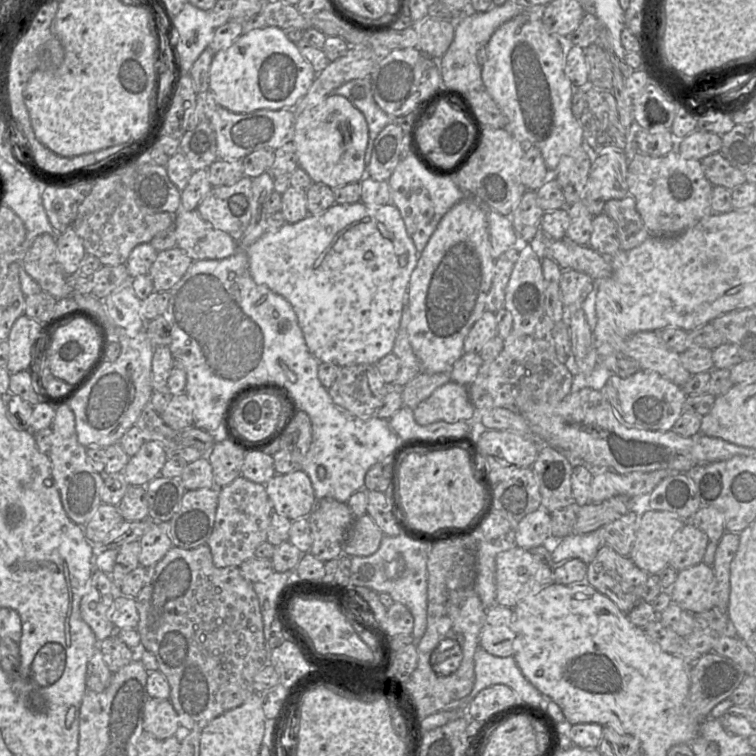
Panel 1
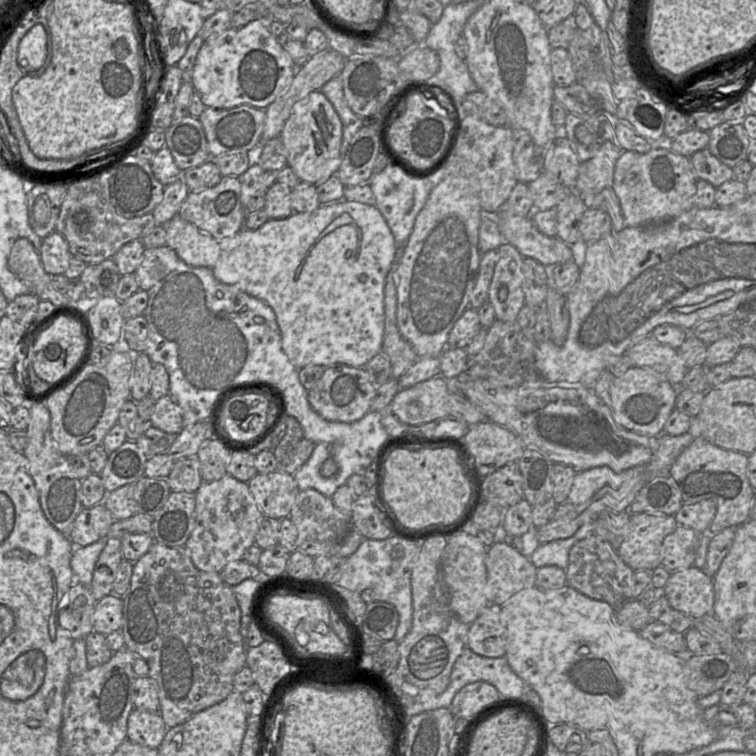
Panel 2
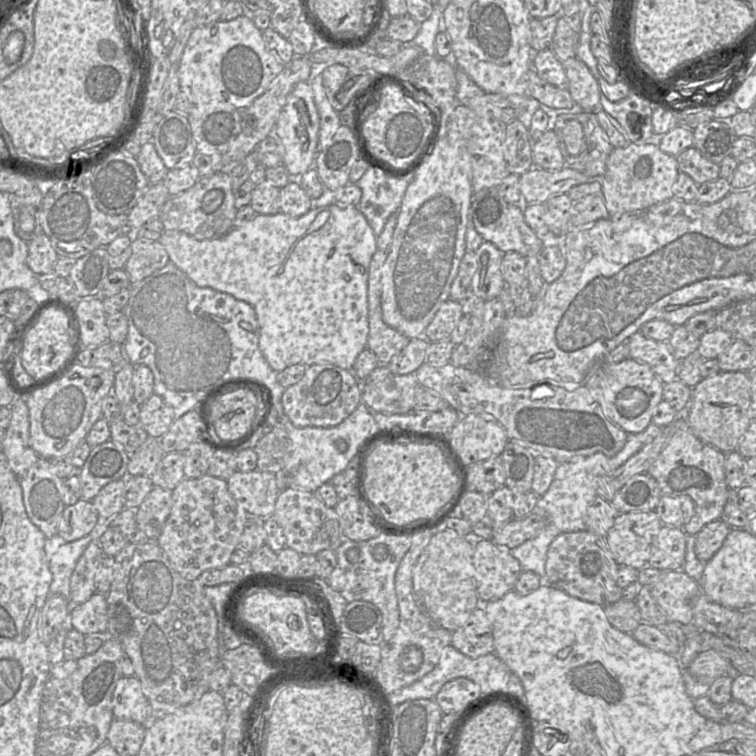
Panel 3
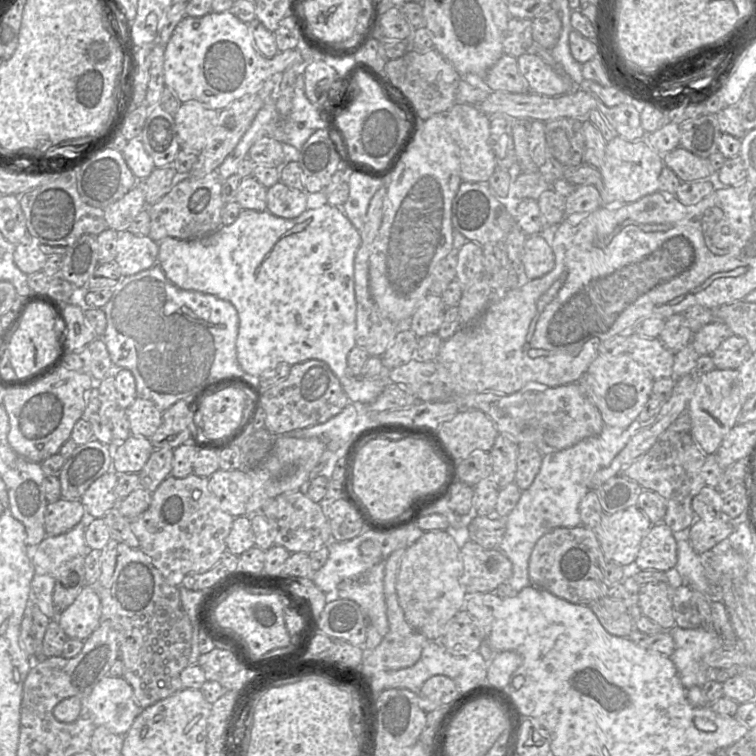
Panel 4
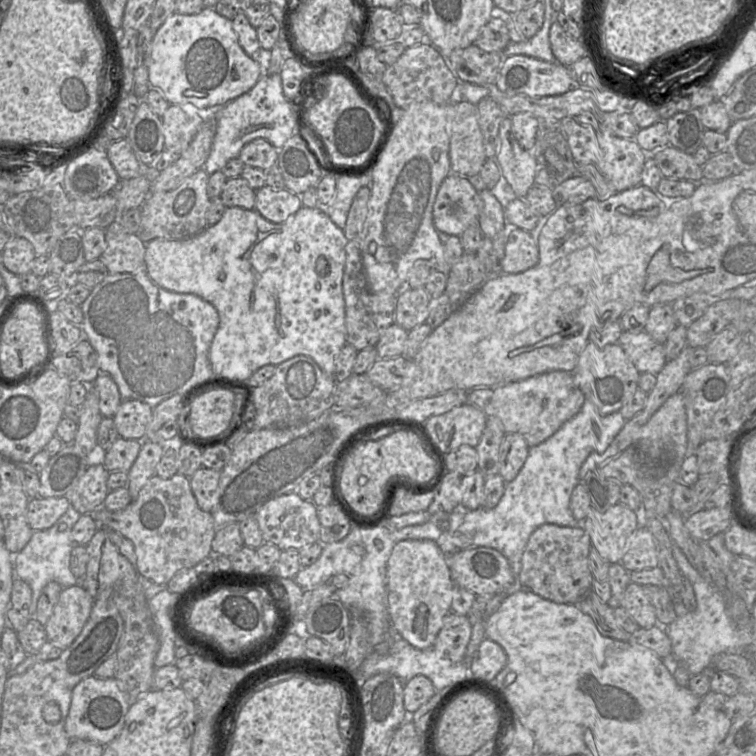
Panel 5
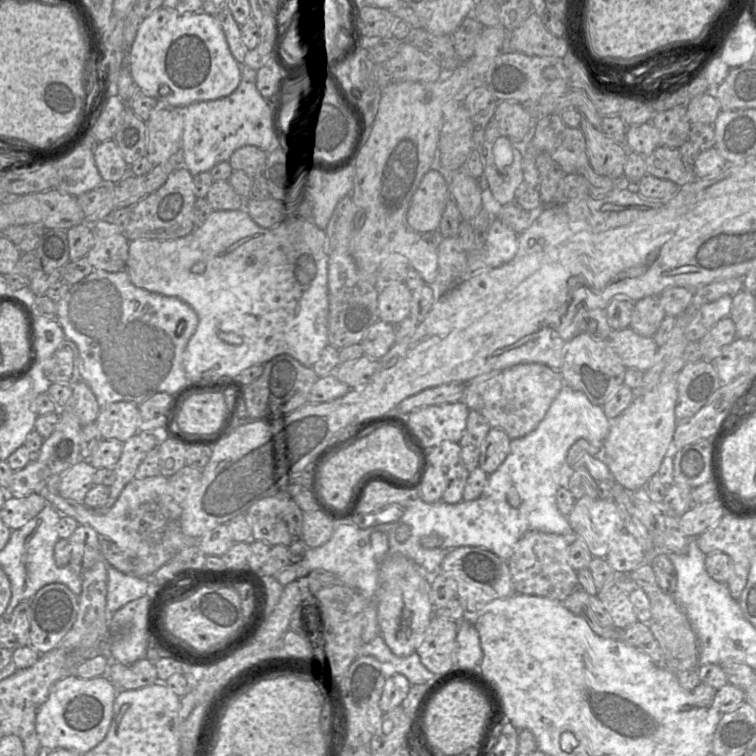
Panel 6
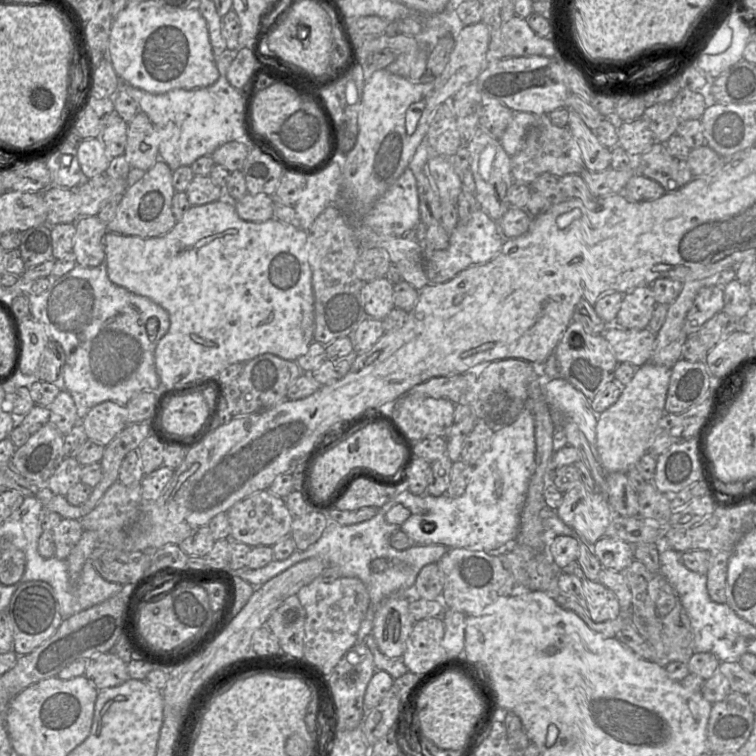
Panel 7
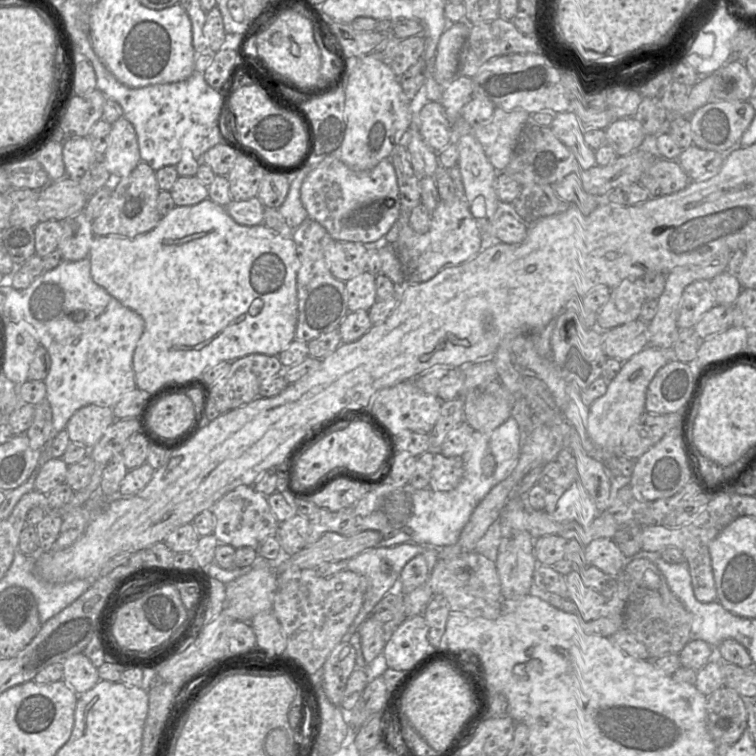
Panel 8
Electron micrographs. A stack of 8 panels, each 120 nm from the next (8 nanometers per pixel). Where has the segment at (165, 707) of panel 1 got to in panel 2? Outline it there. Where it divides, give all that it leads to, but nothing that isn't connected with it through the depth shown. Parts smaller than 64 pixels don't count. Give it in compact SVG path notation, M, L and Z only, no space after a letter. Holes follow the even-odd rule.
M134 709L127 722L127 739L143 746L158 748L167 729L158 712Z

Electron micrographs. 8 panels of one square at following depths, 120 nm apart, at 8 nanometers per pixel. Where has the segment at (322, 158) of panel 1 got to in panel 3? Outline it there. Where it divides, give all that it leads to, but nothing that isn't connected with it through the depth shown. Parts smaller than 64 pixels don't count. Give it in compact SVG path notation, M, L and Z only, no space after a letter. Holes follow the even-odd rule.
M300 82L289 94L273 134L275 134L284 150L282 165L293 179L310 170L313 166L319 140L320 118L314 101L314 93L309 82Z

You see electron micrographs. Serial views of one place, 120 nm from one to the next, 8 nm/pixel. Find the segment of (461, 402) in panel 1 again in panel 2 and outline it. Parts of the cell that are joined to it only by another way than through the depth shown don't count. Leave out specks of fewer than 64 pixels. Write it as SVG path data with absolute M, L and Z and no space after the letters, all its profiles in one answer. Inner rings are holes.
M442 376L433 377L399 390L388 411L406 424L424 424L450 416L449 394L447 380Z

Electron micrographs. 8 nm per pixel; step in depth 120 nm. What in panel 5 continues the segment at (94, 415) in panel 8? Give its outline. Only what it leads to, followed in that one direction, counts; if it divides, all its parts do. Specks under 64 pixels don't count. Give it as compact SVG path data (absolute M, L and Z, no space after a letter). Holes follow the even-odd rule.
M125 400L112 417L120 438L145 441L145 434L152 420L152 409L138 400Z

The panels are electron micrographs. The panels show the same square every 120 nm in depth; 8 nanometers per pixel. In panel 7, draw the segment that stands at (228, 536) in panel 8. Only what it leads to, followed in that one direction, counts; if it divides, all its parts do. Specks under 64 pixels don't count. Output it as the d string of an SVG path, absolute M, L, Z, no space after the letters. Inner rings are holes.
M268 490L253 494L233 505L226 513L230 524L232 541L250 547L273 546L290 535L293 516L286 507L284 498L277 497Z

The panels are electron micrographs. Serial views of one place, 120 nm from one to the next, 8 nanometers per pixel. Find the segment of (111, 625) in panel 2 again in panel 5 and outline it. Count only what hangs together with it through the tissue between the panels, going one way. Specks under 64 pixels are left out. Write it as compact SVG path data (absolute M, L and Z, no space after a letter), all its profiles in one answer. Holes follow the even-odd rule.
M82 584L63 588L52 615L44 625L48 642L63 650L71 645L88 620L92 604L93 600Z

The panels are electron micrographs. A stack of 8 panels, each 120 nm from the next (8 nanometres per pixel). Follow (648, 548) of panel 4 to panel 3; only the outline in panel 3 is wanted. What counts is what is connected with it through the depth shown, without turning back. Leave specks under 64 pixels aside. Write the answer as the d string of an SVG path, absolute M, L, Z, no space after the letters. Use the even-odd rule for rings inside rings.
M663 525L653 542L647 566L663 572L680 570L685 562L687 534L681 527Z

